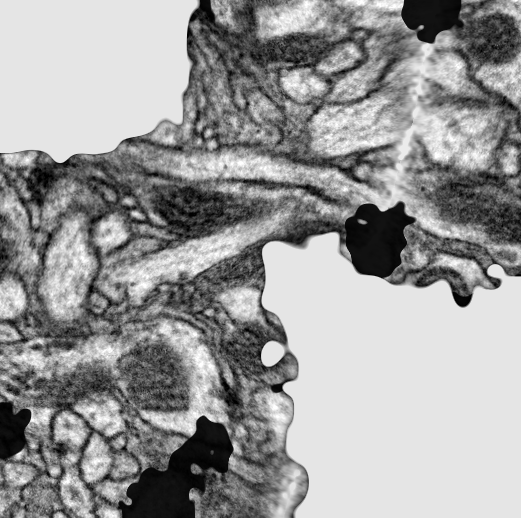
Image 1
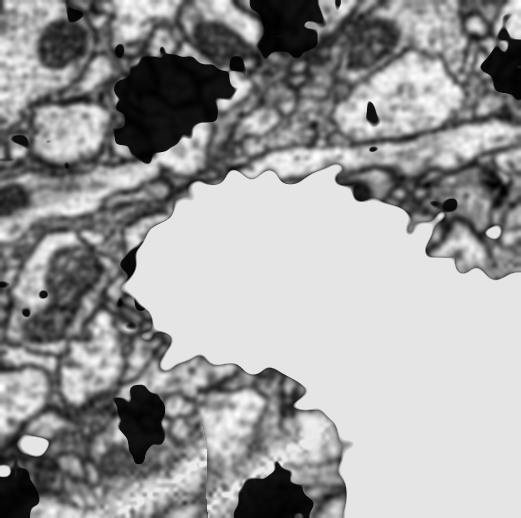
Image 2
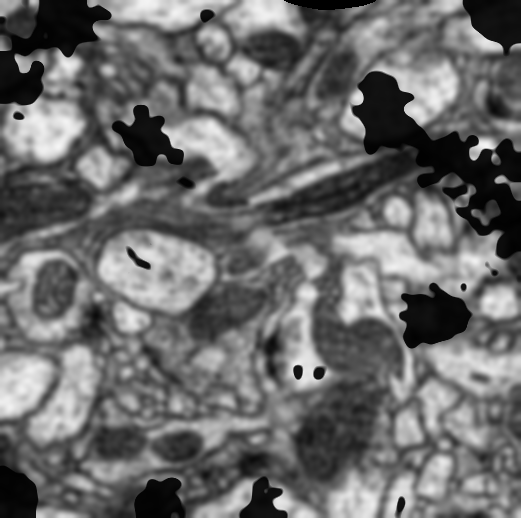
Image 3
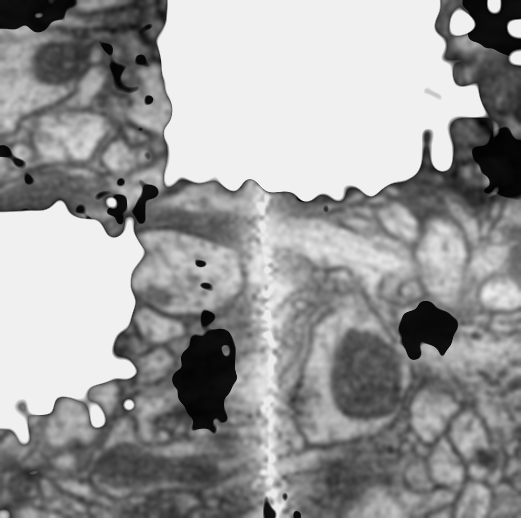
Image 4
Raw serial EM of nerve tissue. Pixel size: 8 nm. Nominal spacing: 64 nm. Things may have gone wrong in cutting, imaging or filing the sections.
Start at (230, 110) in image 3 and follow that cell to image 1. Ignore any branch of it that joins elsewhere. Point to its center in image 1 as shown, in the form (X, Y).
(353, 85)

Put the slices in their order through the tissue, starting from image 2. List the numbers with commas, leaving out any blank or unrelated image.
2, 1, 4, 3

